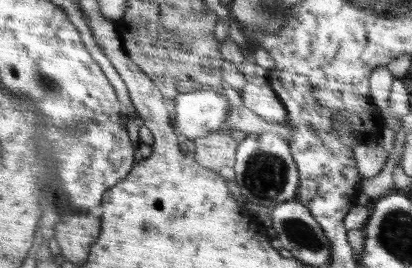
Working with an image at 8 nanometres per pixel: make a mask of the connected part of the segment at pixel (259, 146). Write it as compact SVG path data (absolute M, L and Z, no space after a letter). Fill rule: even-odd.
M264 132L263 134L248 133L239 144L235 152L235 181L241 188L241 196L248 201L260 204L260 206L270 206L294 199L299 189L299 174L296 163L289 148L289 142L278 134Z

